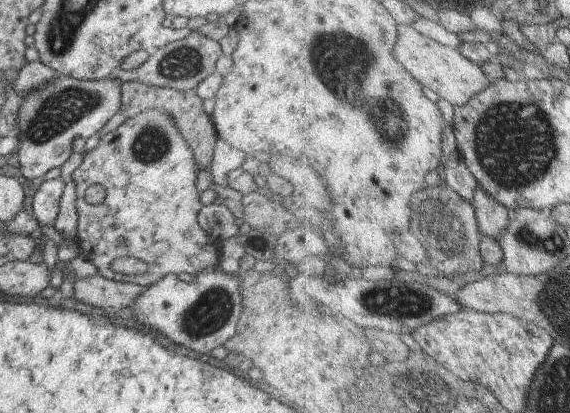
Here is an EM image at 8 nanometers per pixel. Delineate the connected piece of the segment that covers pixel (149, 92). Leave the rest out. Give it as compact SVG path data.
M127 82L122 84L121 90L121 110L124 110L129 117L137 115L141 111L157 109L163 113L169 113L177 125L177 131L194 149L197 169L210 167L211 158L217 135L214 133L210 115L207 115L202 109L203 100L199 99L194 90L177 91L167 87L145 86L141 82Z

